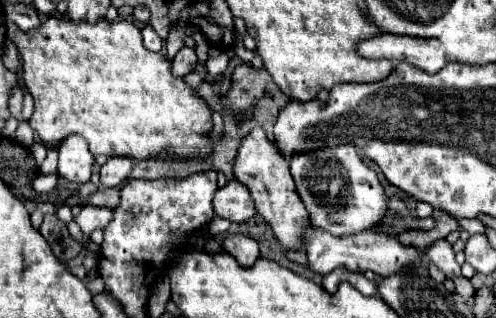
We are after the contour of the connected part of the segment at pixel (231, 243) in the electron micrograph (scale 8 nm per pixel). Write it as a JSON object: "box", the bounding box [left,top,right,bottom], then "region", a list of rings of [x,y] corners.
{"box":[217,234,259,268],"region":[[[235,234],[235,236],[225,236],[221,242],[217,242],[217,252],[227,252],[243,268],[249,268],[259,258],[259,245],[257,241],[249,238],[249,236]]]}

